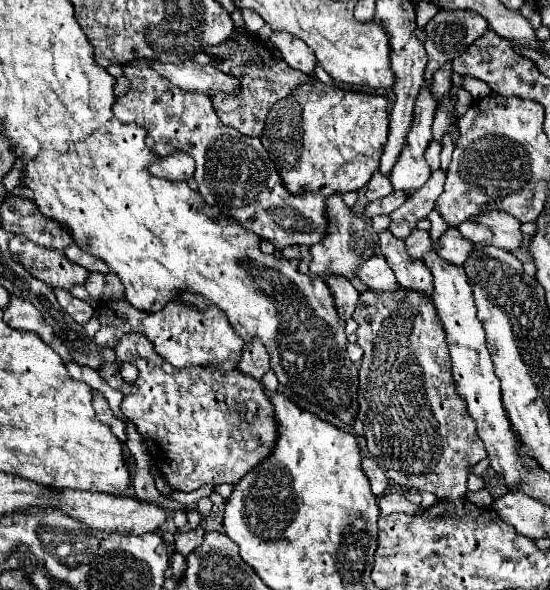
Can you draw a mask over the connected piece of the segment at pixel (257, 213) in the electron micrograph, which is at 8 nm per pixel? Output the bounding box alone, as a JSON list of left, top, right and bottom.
[116,59,328,250]

